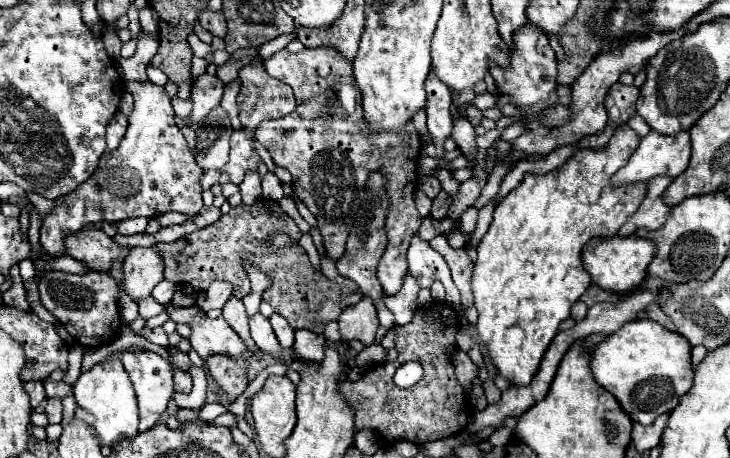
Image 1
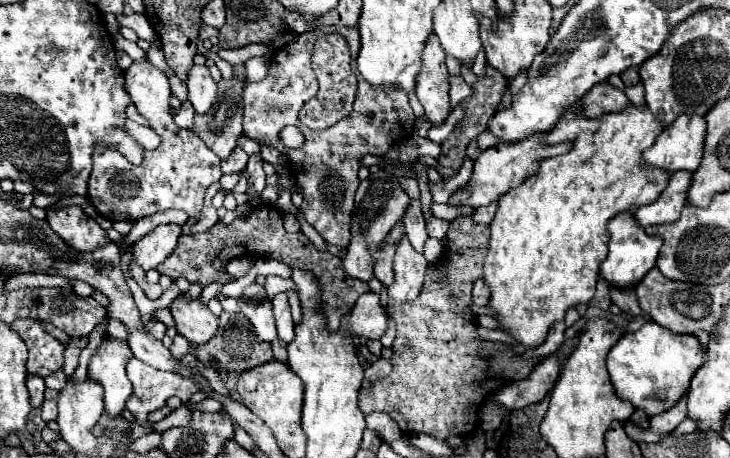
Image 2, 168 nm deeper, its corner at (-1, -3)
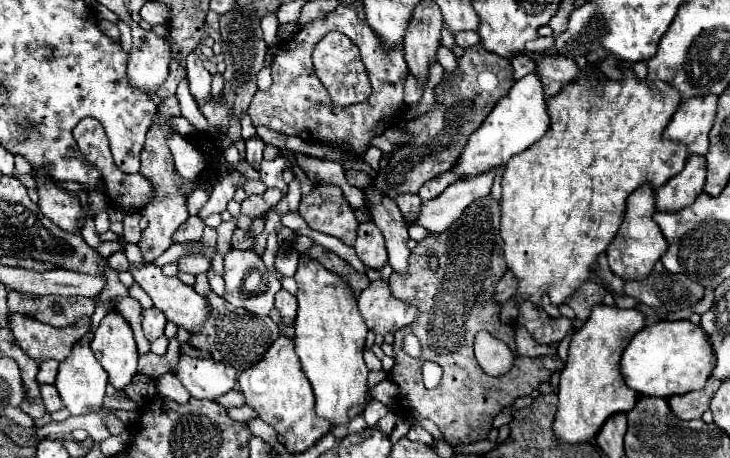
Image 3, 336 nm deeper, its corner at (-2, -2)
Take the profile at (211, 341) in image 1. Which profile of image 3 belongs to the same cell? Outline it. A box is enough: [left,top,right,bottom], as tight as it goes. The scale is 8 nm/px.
[130,263,210,331]

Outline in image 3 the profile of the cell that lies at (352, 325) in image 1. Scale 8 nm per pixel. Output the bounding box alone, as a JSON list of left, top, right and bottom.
[358,279,418,335]

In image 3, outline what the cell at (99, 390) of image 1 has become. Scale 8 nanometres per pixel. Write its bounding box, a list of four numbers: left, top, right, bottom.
[90,313,138,389]

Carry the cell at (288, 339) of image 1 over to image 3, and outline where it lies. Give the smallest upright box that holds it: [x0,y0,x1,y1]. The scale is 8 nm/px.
[274,289,298,319]

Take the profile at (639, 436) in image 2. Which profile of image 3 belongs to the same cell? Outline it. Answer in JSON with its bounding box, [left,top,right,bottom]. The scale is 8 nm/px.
[668,377,714,419]

